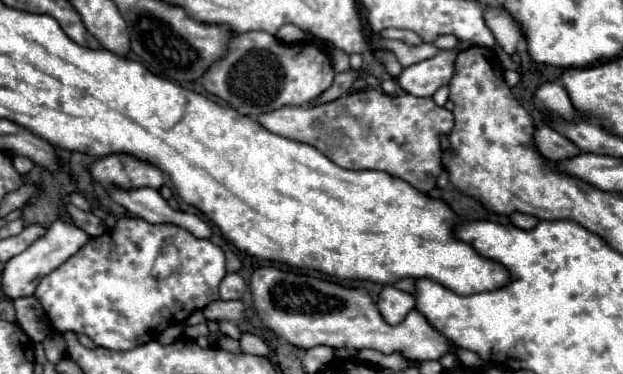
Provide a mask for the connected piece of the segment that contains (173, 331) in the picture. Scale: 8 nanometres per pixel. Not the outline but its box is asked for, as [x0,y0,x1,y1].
[159,324,183,344]

